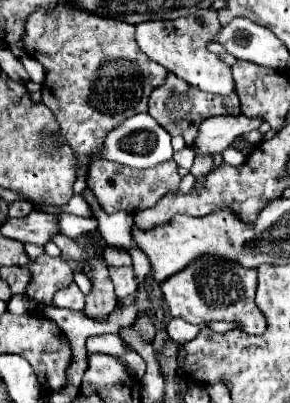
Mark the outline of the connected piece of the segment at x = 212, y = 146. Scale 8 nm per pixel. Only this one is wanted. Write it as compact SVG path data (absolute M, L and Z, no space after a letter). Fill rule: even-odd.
M211 117L209 121L201 123L197 143L193 143L193 149L197 153L223 153L231 141L237 135L243 135L245 131L259 129L263 119L257 117Z

